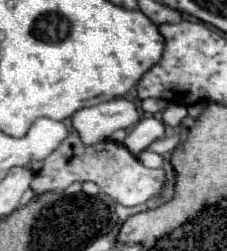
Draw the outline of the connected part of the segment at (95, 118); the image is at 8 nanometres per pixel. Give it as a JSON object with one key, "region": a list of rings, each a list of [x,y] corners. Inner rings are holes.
{"region":[[[115,98],[109,102],[95,104],[91,108],[77,110],[73,114],[73,128],[79,132],[83,142],[95,144],[107,140],[119,128],[131,128],[139,122],[135,102],[127,98]]]}

